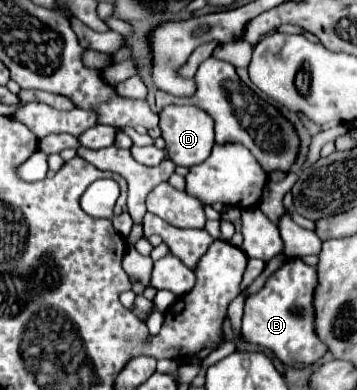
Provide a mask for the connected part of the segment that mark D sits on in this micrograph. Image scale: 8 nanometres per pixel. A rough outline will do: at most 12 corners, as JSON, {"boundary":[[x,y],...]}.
{"boundary":[[195,106],[159,114],[167,154],[195,166],[213,148],[213,120]]}

